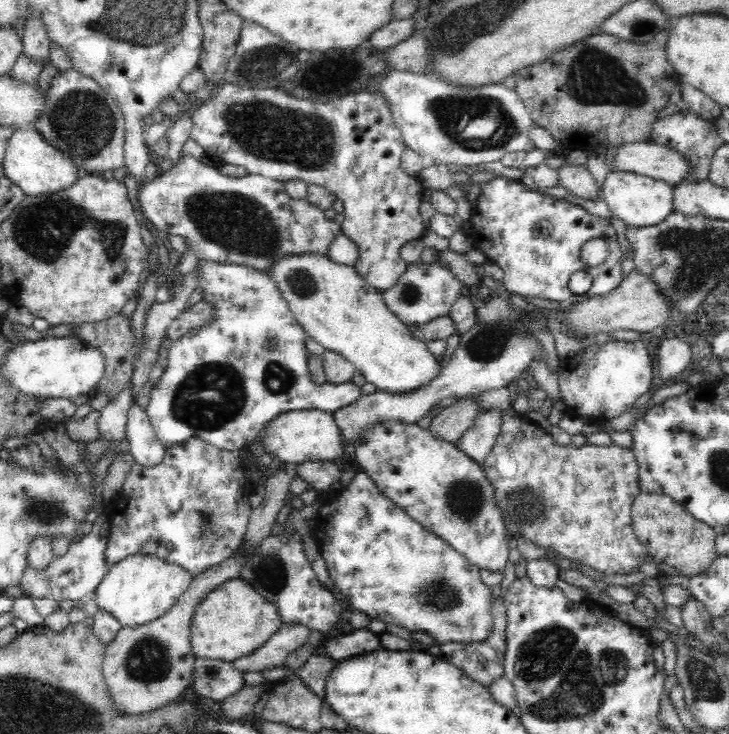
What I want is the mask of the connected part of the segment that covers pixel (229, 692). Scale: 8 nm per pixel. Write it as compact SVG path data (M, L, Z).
M195 659L193 670L193 686L194 690L204 697L204 700L210 699L215 703L220 703L230 696L234 696L236 692L240 692L244 688L244 673L236 670L233 663L220 659Z

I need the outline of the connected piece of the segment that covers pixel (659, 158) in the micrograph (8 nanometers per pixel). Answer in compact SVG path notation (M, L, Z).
M648 142L620 146L612 164L612 170L663 180L673 186L682 183L690 170L688 161L680 154Z

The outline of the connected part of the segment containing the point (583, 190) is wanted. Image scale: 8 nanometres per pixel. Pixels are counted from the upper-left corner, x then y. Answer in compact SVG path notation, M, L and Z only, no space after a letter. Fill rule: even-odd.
M566 161L558 169L559 185L566 188L570 194L582 200L596 201L600 198L600 186L592 177L586 166L572 164Z

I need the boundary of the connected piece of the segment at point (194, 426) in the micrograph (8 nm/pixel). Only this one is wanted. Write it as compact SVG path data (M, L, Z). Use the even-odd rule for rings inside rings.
M199 260L197 266L199 266L199 278L201 278L199 280L199 288L204 291L202 302L205 301L213 304L215 317L206 326L186 333L177 341L166 343L164 371L158 384L151 390L146 410L156 438L165 447L180 445L188 439L202 439L204 442L214 445L214 447L236 453L255 442L254 438L260 434L260 430L266 426L266 422L270 422L270 420L276 418L280 413L297 410L323 410L324 412L332 413L334 410L342 408L342 406L354 403L362 396L360 393L361 386L354 384L352 381L338 383L337 385L326 381L322 385L316 385L312 381L312 377L310 377L308 372L307 360L309 359L309 355L306 351L306 345L304 345L304 329L294 320L290 307L286 305L286 301L280 295L280 291L276 289L276 283L268 275L264 275L259 270L242 264L226 264Z

